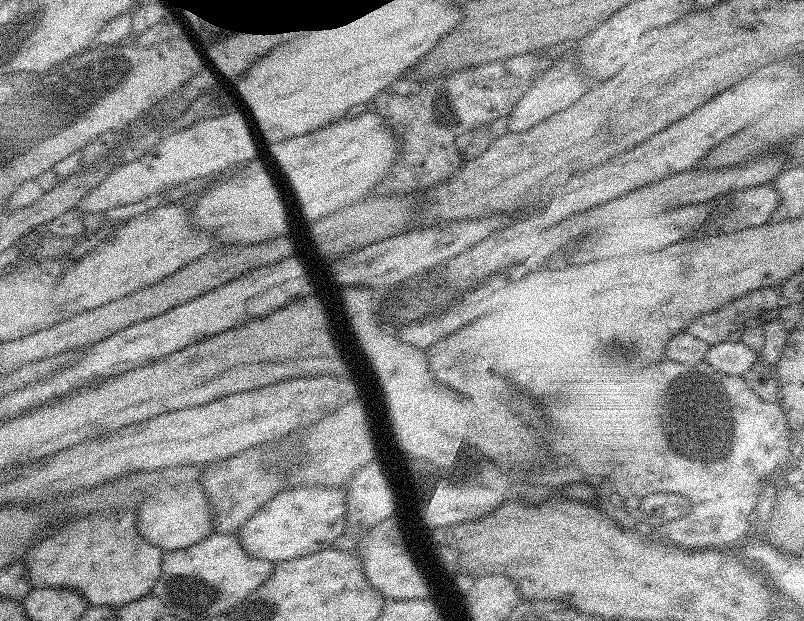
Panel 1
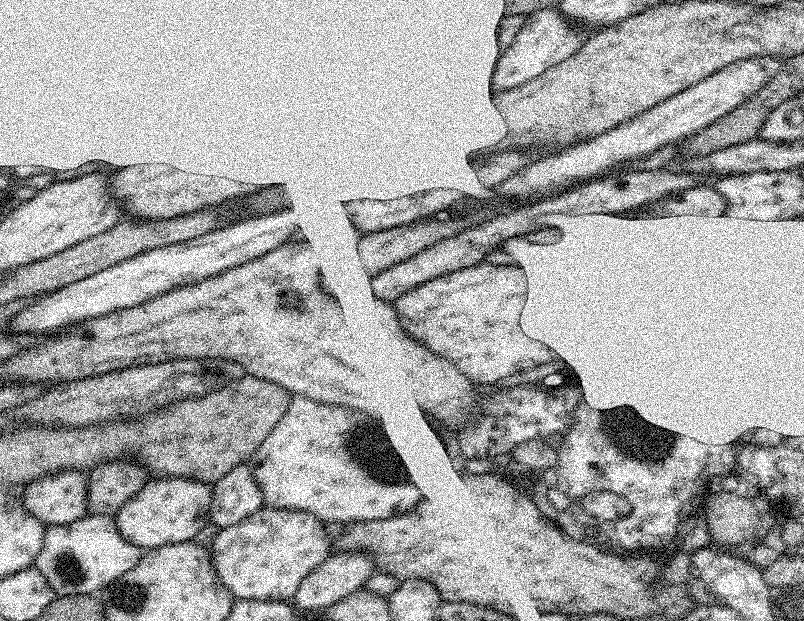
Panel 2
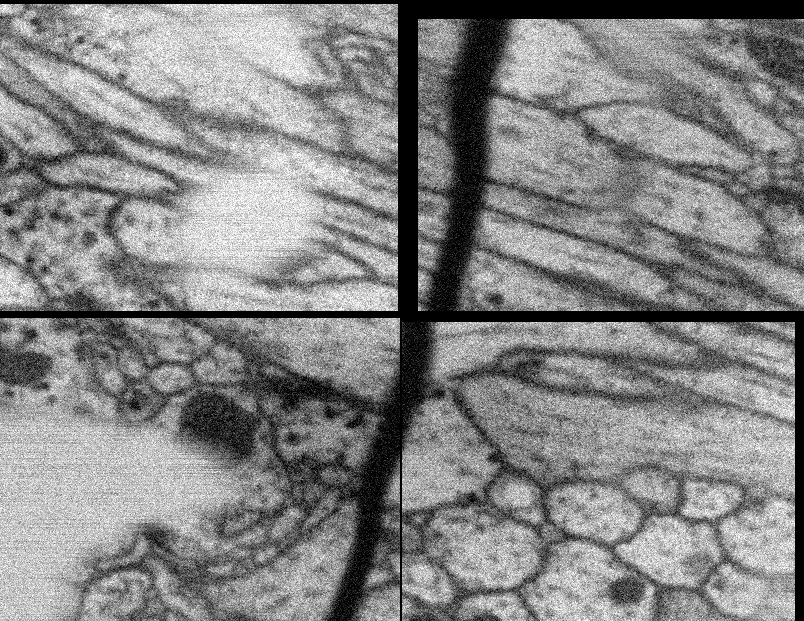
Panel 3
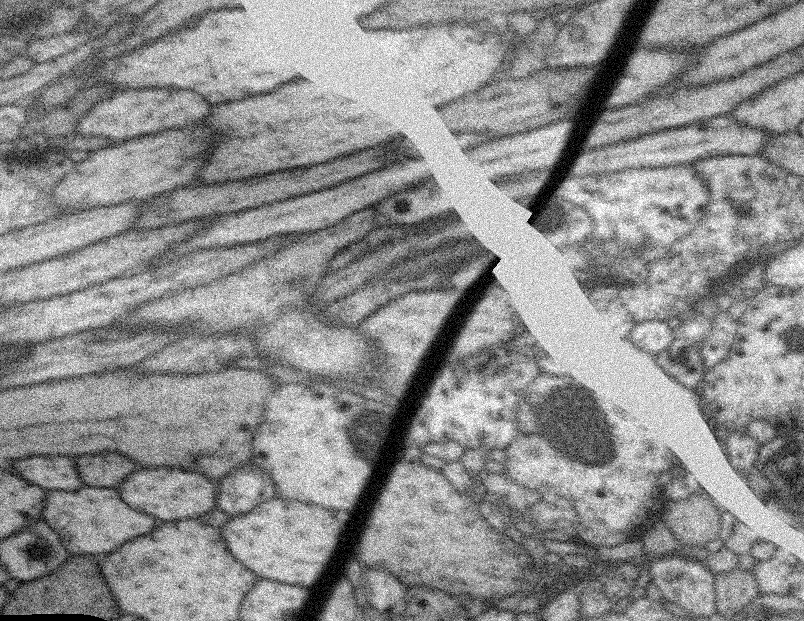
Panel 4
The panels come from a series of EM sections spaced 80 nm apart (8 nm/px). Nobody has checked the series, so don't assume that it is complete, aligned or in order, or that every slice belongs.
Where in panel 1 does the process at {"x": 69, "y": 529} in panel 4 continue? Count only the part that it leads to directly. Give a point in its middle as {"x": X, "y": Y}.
{"x": 200, "y": 582}

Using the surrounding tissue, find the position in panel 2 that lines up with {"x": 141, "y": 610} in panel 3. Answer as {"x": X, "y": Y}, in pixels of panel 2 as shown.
{"x": 702, "y": 588}

